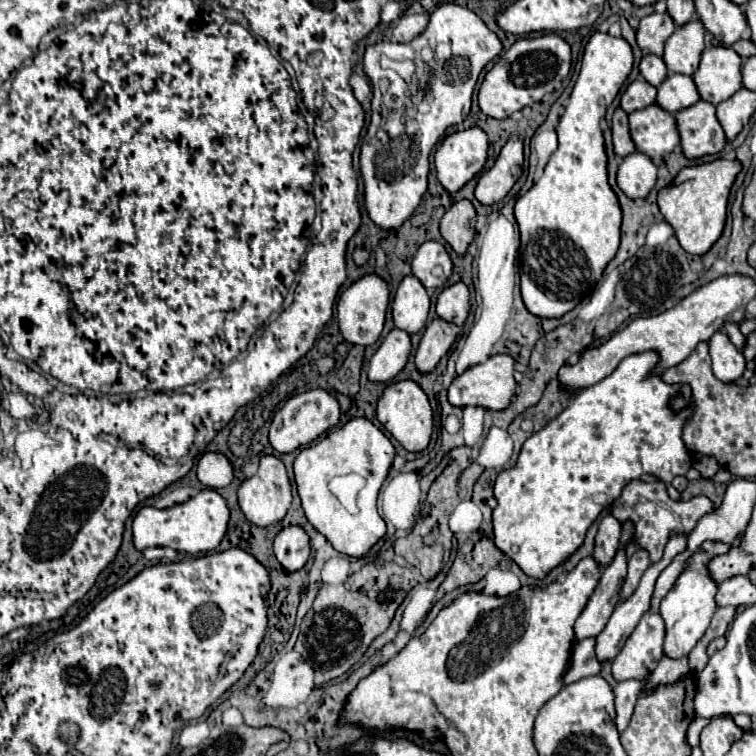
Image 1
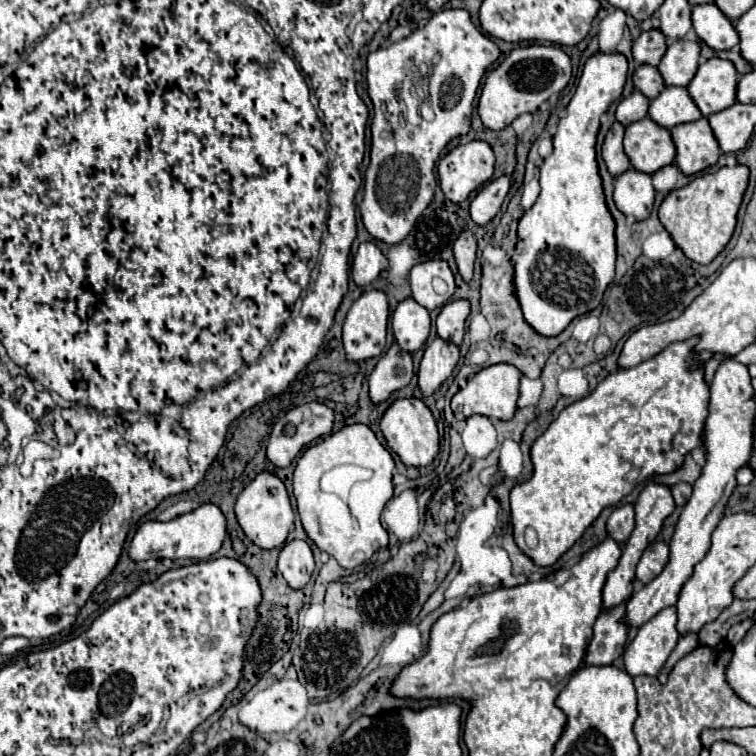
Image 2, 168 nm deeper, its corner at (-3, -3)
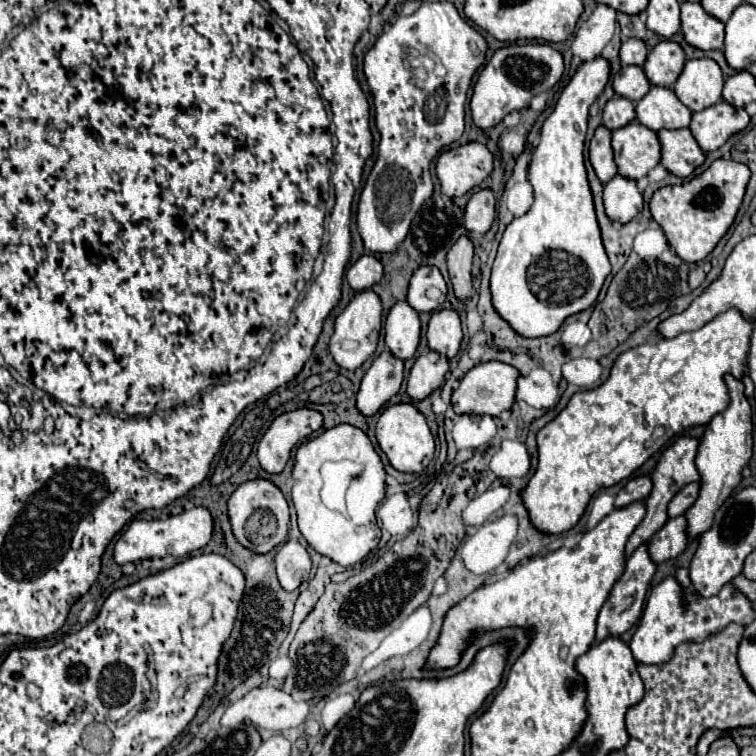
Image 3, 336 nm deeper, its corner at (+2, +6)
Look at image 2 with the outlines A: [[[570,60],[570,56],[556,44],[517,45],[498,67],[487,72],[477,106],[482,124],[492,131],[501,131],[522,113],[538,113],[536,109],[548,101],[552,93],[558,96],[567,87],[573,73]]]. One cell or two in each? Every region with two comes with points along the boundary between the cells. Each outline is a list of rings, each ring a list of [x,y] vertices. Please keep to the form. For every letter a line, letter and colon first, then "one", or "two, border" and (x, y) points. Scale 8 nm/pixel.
A: one

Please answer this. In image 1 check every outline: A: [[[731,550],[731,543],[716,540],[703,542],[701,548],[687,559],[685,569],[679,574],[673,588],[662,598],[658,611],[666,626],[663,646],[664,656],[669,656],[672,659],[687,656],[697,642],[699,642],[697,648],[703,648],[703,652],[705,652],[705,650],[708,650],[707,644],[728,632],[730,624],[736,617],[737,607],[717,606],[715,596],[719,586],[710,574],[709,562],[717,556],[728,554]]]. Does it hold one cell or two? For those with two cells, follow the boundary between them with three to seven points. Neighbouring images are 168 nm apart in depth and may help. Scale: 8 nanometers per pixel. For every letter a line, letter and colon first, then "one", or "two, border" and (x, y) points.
A: two, border (718, 607), (710, 617), (710, 621), (699, 641)

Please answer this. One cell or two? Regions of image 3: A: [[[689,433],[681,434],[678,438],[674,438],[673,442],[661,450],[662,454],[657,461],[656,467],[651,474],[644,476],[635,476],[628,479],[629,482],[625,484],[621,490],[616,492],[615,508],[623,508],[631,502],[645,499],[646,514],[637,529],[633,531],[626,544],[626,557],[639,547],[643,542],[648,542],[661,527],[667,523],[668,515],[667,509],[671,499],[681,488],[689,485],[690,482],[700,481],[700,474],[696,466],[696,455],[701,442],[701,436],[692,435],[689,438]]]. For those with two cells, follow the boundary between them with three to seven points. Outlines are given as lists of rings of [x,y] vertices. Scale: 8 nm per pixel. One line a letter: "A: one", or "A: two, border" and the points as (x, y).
A: two, border (650, 474), (652, 487), (645, 499)

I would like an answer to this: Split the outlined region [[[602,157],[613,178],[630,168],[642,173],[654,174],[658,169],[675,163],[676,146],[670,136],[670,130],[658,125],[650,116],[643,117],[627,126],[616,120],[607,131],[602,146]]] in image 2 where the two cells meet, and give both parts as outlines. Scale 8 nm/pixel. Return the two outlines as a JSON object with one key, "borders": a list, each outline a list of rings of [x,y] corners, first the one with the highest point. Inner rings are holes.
{"borders":[[[[650,116],[625,126],[623,147],[631,168],[654,174],[670,163],[675,163],[676,146],[670,130],[658,125]]],[[[617,120],[609,127],[604,144],[602,157],[608,167],[608,172],[616,178],[623,171],[631,168],[631,162],[623,147],[625,126]]]]}

